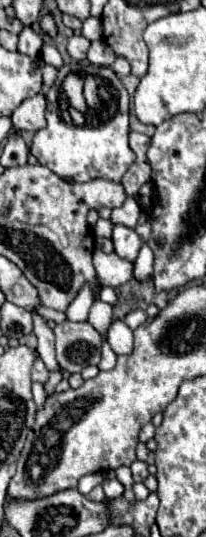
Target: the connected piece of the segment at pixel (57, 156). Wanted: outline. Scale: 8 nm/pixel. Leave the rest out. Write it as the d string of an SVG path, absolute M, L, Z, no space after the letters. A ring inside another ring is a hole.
M89 65L83 68L85 73L98 75L107 79L119 93L118 107L116 111L110 109L110 117L100 127L76 127L72 123L66 123L60 117L58 107L58 95L60 87L52 87L46 95L48 109L46 109L46 121L48 125L40 131L36 131L30 153L38 159L40 165L48 167L60 177L70 177L74 181L92 181L92 179L108 179L108 181L120 181L120 177L126 173L134 161L134 153L129 146L129 94L116 73L109 67L95 67Z

